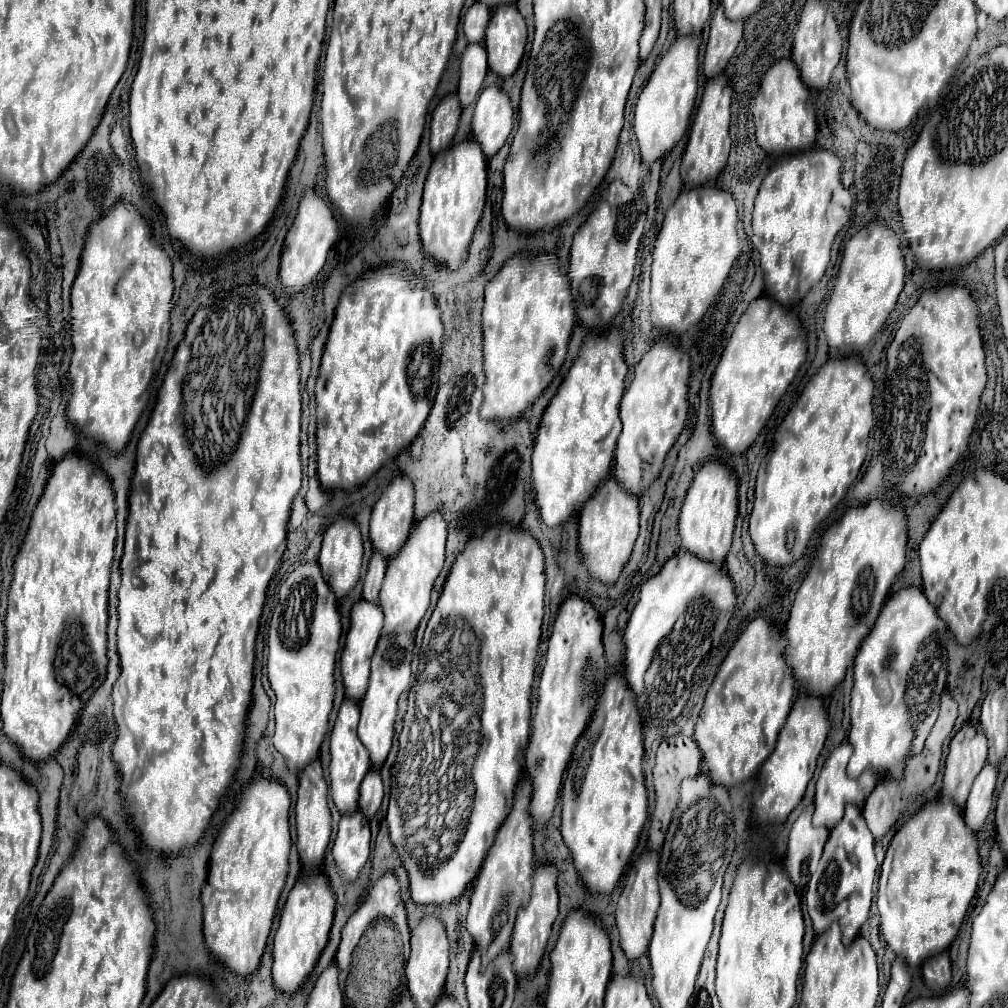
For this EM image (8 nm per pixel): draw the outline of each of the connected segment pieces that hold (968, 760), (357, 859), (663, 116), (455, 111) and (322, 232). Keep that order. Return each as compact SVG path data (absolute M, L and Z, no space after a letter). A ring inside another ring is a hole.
M964 723L950 741L950 751L946 757L942 799L952 801L960 809L964 807L972 781L986 763L986 735L980 725Z
M360 811L342 815L332 855L344 881L354 881L370 857L370 827Z
M678 35L670 49L660 57L634 109L634 133L644 161L656 161L680 141L690 123L698 89L698 35Z
M456 93L446 95L434 109L432 121L430 121L430 151L432 151L432 155L450 147L456 127L458 127L460 111L462 109L460 109Z
M306 189L300 203L298 203L298 213L296 219L286 235L284 241L284 251L282 251L282 263L280 263L280 283L290 289L302 289L306 287L324 267L328 251L338 239L338 223L330 211L330 207L322 201L322 197Z

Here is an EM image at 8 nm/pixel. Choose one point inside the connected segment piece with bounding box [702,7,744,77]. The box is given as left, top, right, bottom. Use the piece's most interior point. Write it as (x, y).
(725, 35)

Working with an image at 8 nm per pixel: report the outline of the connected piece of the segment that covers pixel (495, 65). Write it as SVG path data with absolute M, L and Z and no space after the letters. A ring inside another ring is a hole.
M498 5L486 29L488 67L498 77L510 77L520 65L526 47L526 23L516 5Z

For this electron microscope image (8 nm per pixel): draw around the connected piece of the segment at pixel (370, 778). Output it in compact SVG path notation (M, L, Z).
M370 767L370 771L366 773L366 777L362 779L360 785L360 801L358 807L366 817L372 817L384 797L384 787L382 787L382 777L380 777L380 769L378 767Z

